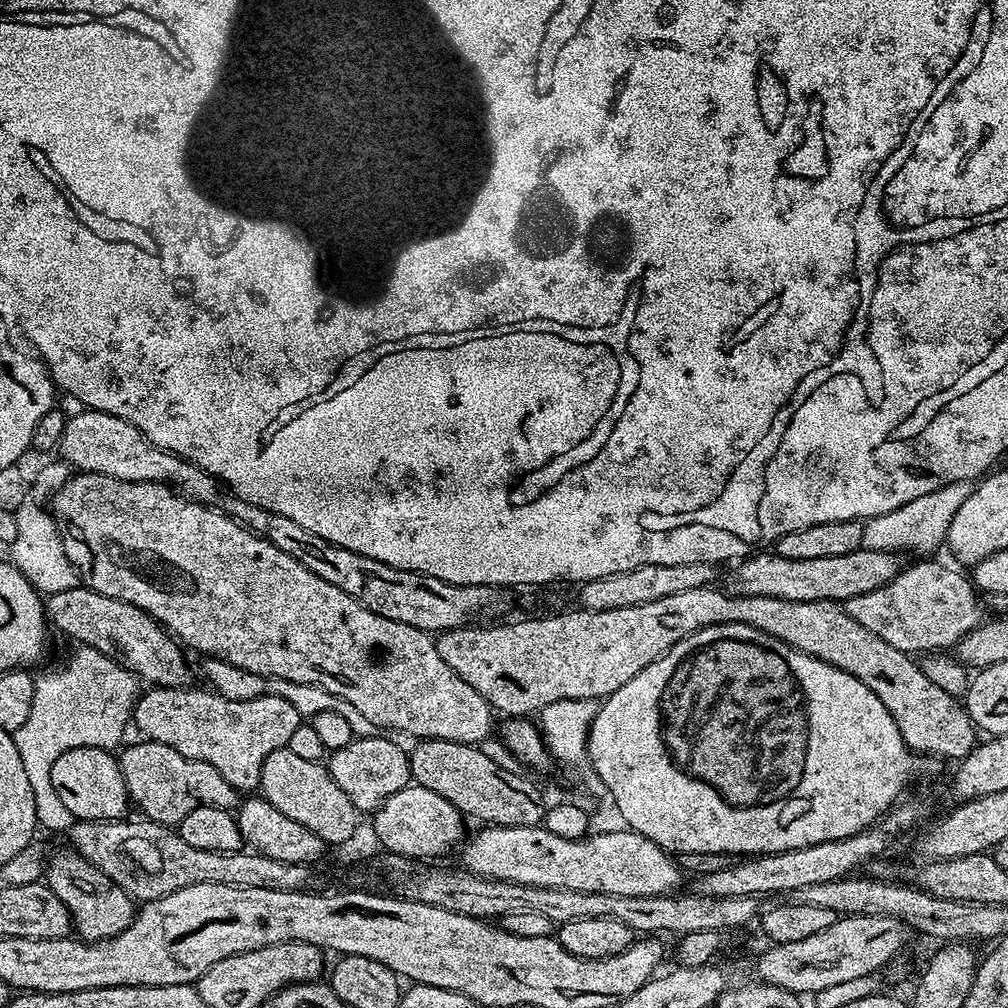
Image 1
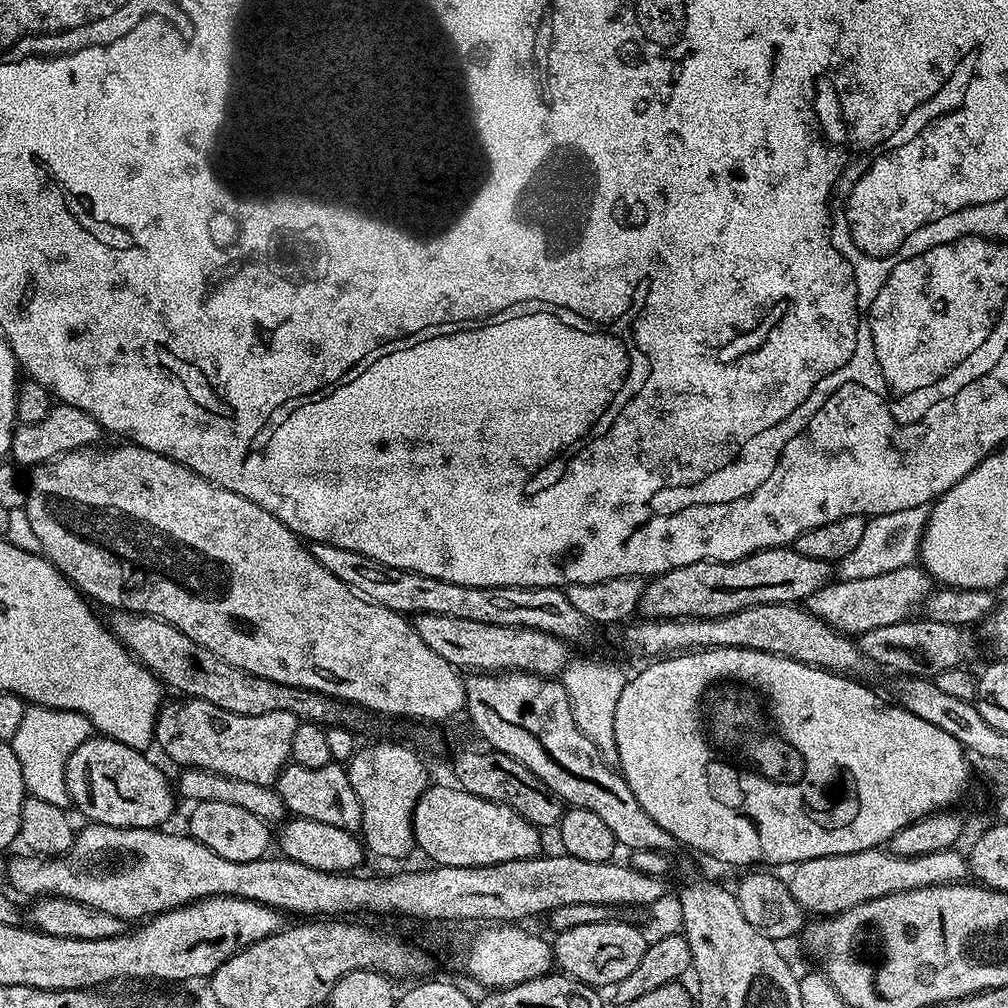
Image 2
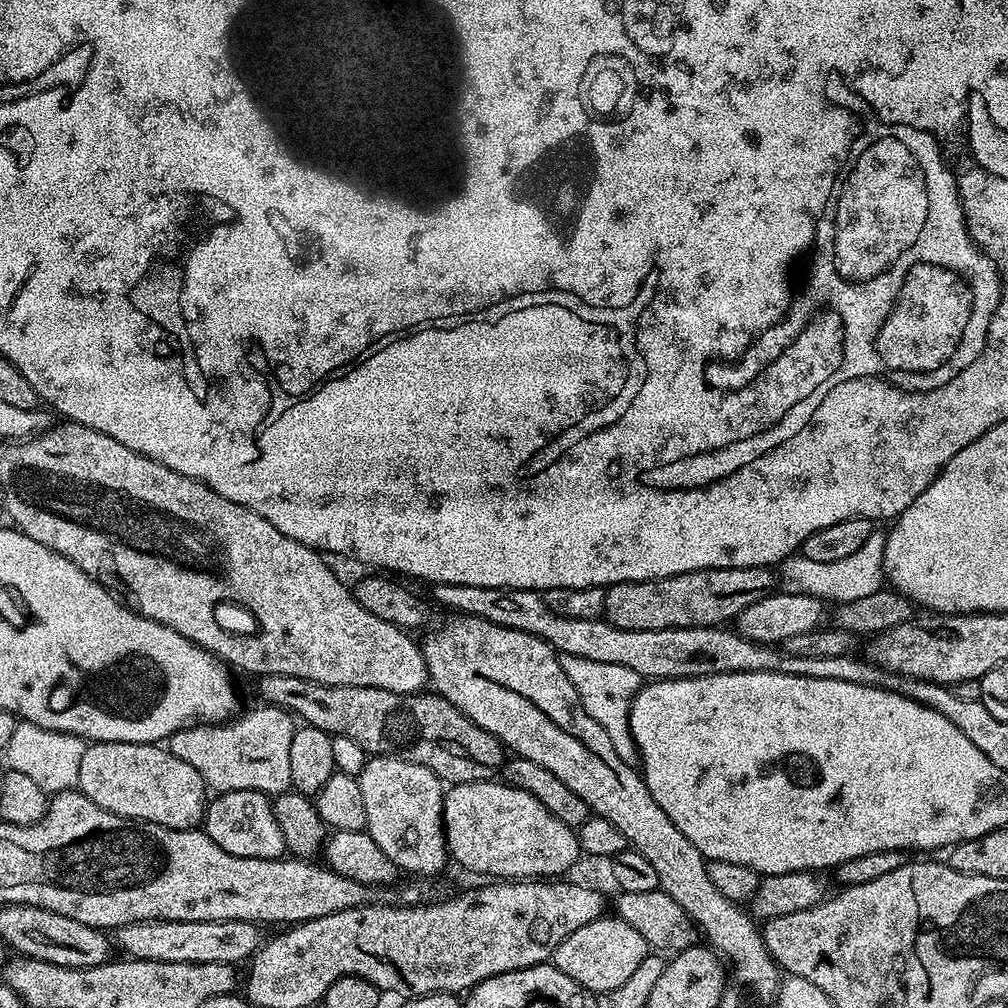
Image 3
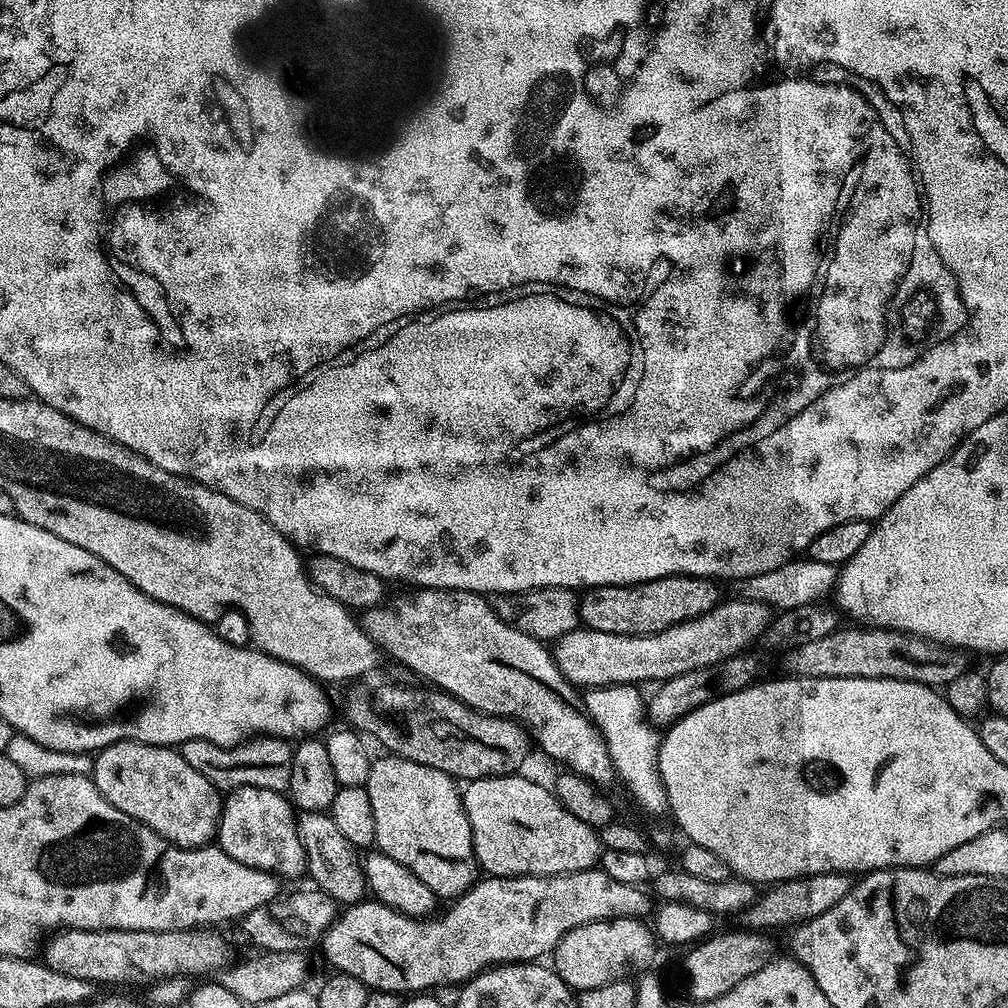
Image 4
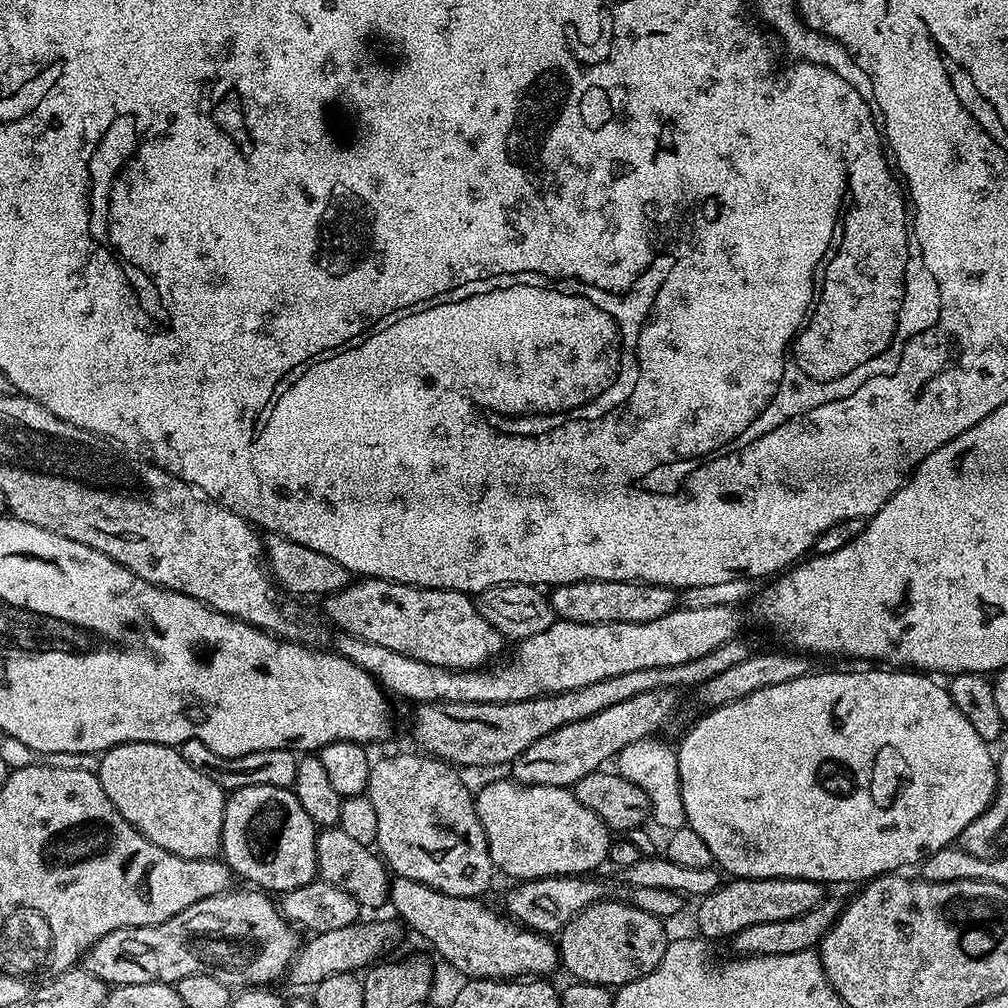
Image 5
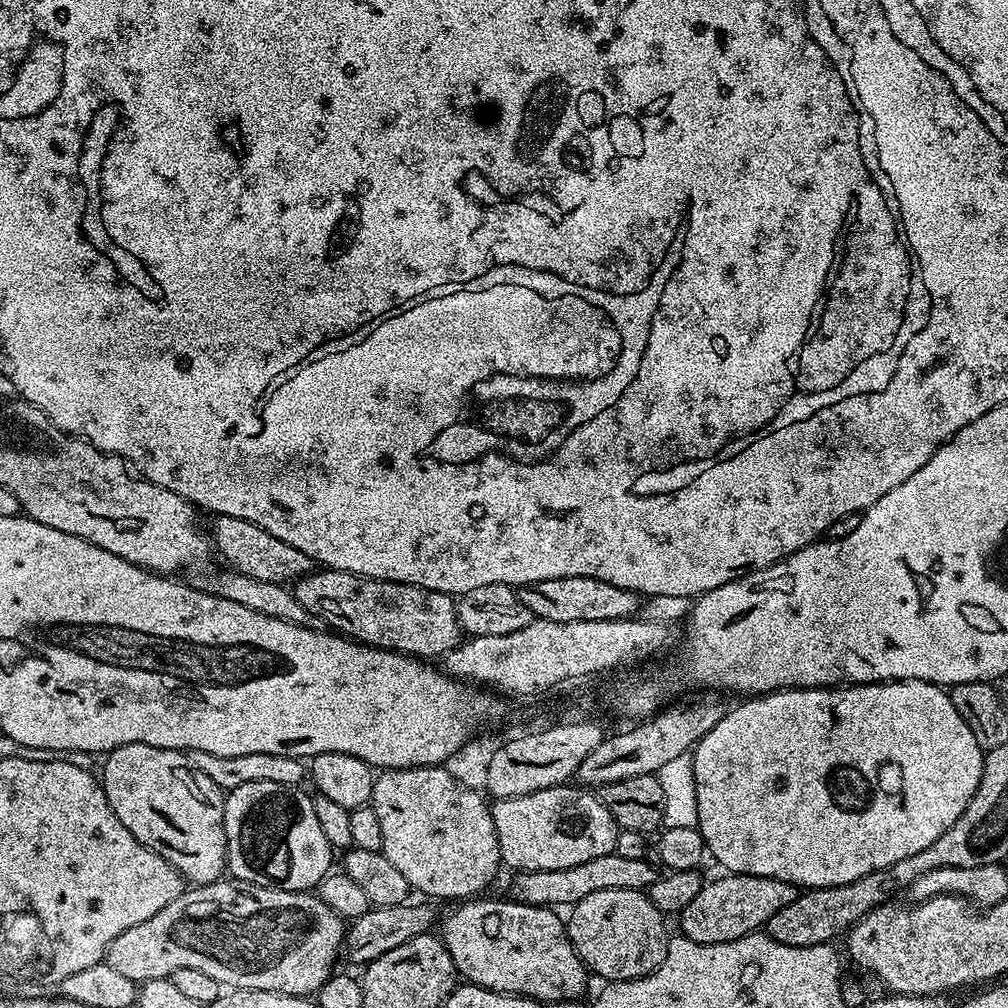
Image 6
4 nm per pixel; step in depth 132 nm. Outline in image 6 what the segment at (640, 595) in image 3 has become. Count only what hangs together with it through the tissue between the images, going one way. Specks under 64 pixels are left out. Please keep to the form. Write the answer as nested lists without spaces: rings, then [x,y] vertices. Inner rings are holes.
[[[550,578],[533,584],[521,584],[518,591],[526,610],[538,620],[550,622],[598,622],[599,620],[625,620],[639,609],[639,595],[622,586],[610,586],[598,578]]]

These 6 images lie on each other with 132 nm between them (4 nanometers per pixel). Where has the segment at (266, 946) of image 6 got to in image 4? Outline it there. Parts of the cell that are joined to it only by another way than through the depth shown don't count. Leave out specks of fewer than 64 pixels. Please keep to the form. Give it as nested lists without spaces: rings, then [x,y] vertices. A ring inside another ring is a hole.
[[[66,928],[49,935],[52,937],[44,944],[42,962],[50,970],[58,970],[58,974],[91,980],[96,986],[124,984],[127,980],[156,982],[161,978],[188,978],[191,972],[208,972],[225,963],[224,948],[214,932],[217,931],[135,932],[113,928],[95,932]]]

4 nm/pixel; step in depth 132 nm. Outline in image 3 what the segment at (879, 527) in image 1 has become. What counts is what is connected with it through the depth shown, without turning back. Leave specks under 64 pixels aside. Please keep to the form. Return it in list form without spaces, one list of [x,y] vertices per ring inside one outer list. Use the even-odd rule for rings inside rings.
[[[873,530],[870,538],[862,542],[862,547],[854,554],[849,554],[839,562],[814,562],[802,554],[793,554],[778,565],[778,588],[781,592],[790,594],[804,594],[810,598],[818,598],[833,605],[854,602],[854,598],[866,598],[866,594],[874,594],[885,587],[884,579],[884,538],[885,533],[880,530]]]

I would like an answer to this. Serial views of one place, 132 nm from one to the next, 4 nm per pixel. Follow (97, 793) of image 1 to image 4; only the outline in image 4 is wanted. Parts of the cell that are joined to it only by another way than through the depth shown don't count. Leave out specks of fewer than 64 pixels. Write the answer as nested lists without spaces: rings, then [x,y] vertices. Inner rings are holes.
[[[119,740],[95,753],[90,775],[102,795],[118,806],[122,814],[130,814],[130,818],[152,828],[169,844],[176,844],[179,848],[203,848],[213,843],[220,826],[221,793],[210,781],[202,778],[194,766],[186,763],[186,758],[182,758],[175,747]]]

